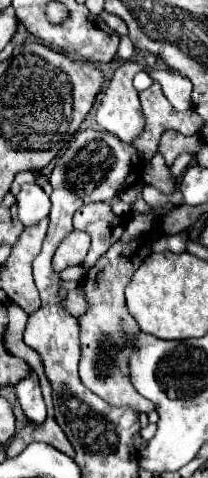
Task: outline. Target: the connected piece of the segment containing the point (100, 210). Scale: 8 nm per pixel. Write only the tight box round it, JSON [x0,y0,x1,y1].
[73,203,117,267]

